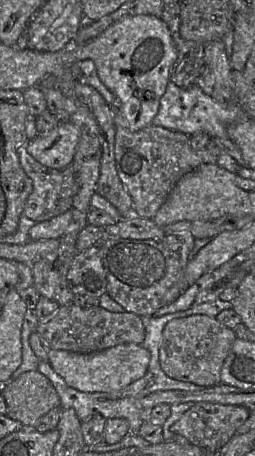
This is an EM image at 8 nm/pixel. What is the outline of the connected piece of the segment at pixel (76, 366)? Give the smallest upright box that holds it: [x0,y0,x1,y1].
[48,343,150,392]

